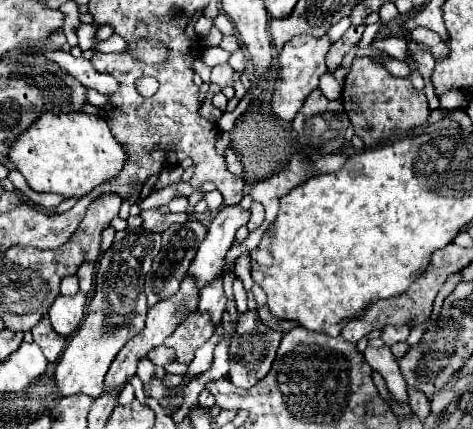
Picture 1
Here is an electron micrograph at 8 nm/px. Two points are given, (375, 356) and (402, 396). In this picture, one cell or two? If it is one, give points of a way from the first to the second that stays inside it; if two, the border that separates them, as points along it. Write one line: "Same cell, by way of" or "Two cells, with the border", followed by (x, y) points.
Same cell, by way of (389, 376)

